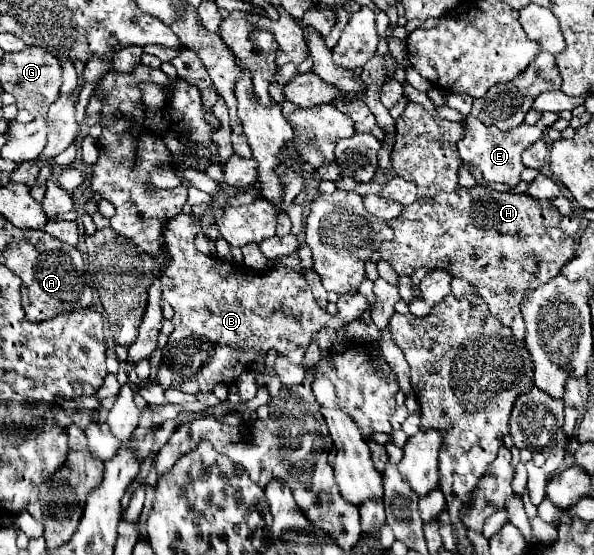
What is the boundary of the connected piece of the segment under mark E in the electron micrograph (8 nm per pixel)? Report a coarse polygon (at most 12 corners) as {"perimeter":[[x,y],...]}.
{"perimeter":[[557,113],[509,133],[467,115],[459,155],[487,181],[511,189],[525,169],[521,153]]}

